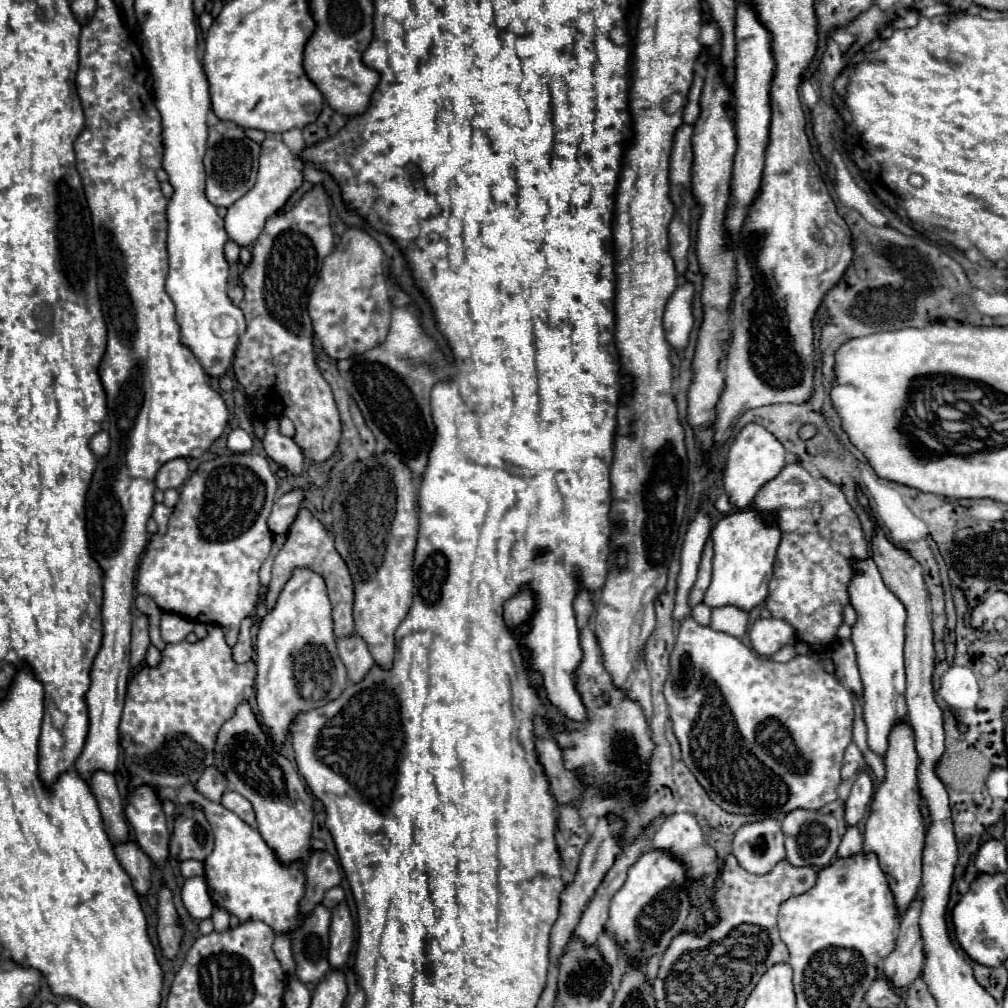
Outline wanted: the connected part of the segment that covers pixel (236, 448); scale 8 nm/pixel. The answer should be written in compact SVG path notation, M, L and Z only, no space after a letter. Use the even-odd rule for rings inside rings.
M233 429L233 431L229 433L229 437L227 437L227 447L229 447L229 451L233 451L233 453L247 453L247 451L251 449L251 445L253 445L253 439L251 439L251 435L249 435L247 431L243 431L243 429Z

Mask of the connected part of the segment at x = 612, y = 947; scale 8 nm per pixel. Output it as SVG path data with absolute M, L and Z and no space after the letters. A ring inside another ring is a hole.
M601 931L597 945L599 945L601 955L605 957L605 961L607 961L611 967L619 963L619 947L617 947L615 939L613 939L613 937L611 937L607 931Z

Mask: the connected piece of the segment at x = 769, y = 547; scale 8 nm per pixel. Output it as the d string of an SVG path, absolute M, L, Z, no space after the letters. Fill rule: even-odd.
M749 507L725 515L715 523L711 531L713 541L713 579L705 593L703 603L709 607L737 605L751 611L755 605L767 599L767 585L773 575L775 551L781 541L781 531L775 521L775 513L763 515L759 509Z

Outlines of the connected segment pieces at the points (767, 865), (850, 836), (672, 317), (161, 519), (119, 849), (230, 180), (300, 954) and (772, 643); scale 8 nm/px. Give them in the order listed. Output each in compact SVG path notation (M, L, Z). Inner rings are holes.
M765 817L741 825L733 837L733 855L749 873L769 873L785 857L779 821Z
M851 825L851 827L847 827L847 831L845 831L843 839L841 839L837 855L839 857L849 857L849 855L861 853L861 851L863 851L863 835L861 835L857 825Z
M685 281L675 289L675 293L671 295L665 307L665 315L663 315L665 337L677 351L685 349L689 341L689 333L693 329L693 313L691 313L693 293L695 293L693 283Z
M163 503L155 505L155 509L153 509L153 519L155 519L157 525L159 525L159 533L165 533L165 529L167 529L167 521L169 521L169 515L171 515L171 509L169 509L169 507L165 507Z
M135 841L115 845L115 855L129 873L137 895L145 897L151 889L151 859L137 847Z
M219 121L209 129L207 137L207 153L205 153L205 171L207 171L207 199L215 207L229 207L239 197L243 197L253 185L257 177L257 161L259 161L259 143L251 141L245 135L245 129Z
M319 903L295 931L291 947L297 963L297 977L303 983L317 983L329 971L329 921L331 911Z
M777 617L757 619L749 631L749 639L759 655L771 657L781 647L795 643L795 629Z

